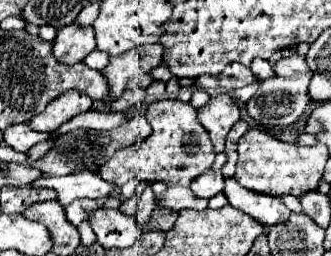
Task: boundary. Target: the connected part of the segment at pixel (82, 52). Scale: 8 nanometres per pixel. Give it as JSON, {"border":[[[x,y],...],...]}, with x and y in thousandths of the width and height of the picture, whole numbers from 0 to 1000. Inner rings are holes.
{"border":[[[233,90],[184,105],[172,121],[172,145],[160,168],[166,230],[178,246],[196,246],[196,254],[245,246],[281,191],[287,191],[281,113],[275,105],[239,105]]]}

